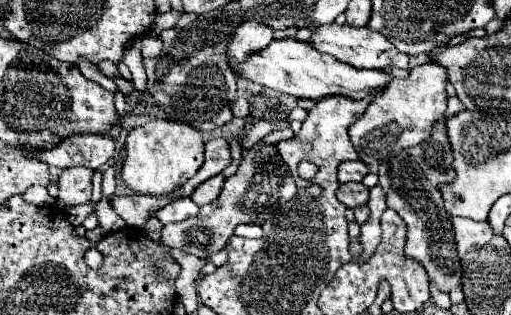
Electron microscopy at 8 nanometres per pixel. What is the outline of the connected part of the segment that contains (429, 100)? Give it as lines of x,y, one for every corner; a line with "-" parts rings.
426,63
414,67
406,79
392,79
386,89
372,99
364,115
350,125
350,141
358,153
358,159
364,163
382,161
386,153
396,149
410,149
430,137
434,123
444,119
446,111
446,87
448,75
446,69
438,63

